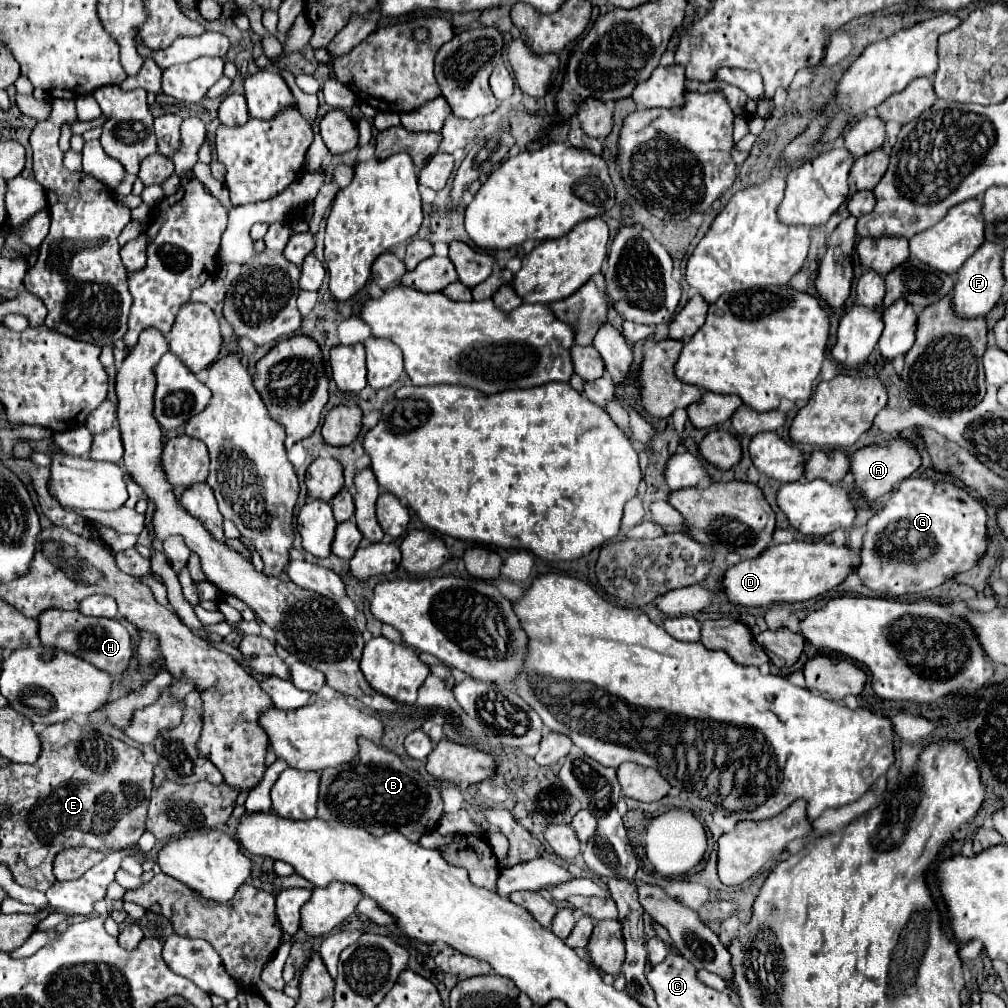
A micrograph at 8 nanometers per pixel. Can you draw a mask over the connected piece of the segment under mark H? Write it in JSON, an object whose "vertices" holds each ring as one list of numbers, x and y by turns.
{"vertices":[[48,609,38,617,40,623,40,641,44,647,62,649,68,653,74,653,76,657,96,665,100,671,106,671,110,675,122,675,130,659,134,655,132,649,132,637,126,631,126,627,116,619,102,619,102,617,86,617,80,611,64,611,64,609]]}

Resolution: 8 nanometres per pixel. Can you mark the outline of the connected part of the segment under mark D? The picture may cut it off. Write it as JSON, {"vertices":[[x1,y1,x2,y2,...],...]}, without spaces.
{"vertices":[[792,541,788,545,770,545,760,557,740,561,738,565,724,571,720,581,724,597,742,607,770,607,780,603,802,603,818,597,824,591,830,591,842,583,860,563,860,555,848,549,830,543,810,543,810,541]]}

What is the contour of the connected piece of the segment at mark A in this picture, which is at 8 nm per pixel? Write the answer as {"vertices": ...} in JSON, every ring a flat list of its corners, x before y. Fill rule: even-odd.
{"vertices":[[888,439,882,443,874,443,868,447,860,447,850,457,850,473,854,475,854,483,858,489,864,491,866,501,872,505,878,497,886,495,894,489,896,483,910,477,920,467,920,455,914,451,912,443,904,439]]}

